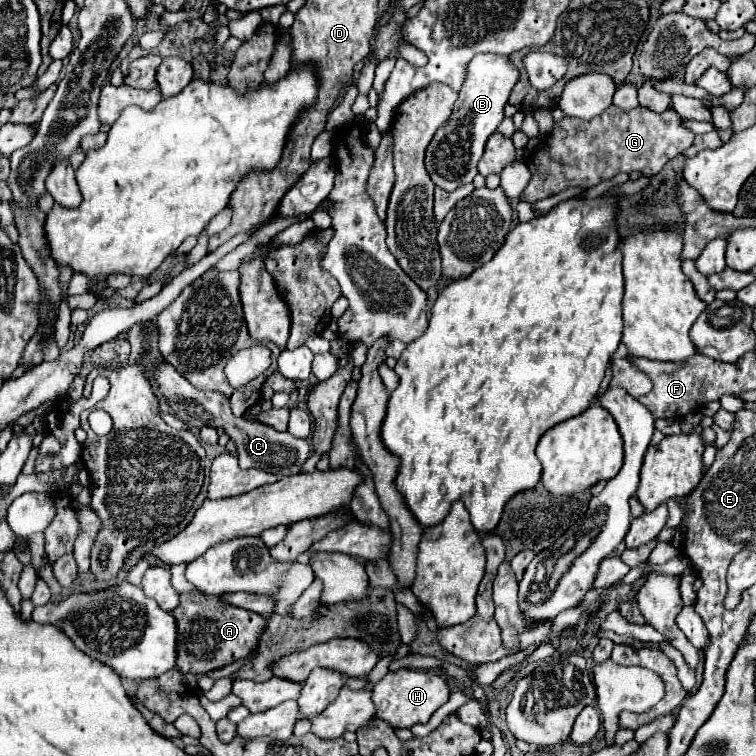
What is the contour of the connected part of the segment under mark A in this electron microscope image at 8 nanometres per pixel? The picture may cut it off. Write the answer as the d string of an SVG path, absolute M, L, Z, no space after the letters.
M200 590L180 594L180 606L172 612L178 622L178 668L182 674L194 672L198 676L222 668L234 660L246 658L258 648L266 630L266 620L256 612L220 602L218 598L206 598Z

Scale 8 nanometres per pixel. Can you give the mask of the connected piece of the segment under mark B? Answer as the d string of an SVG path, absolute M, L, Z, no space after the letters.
M478 54L472 58L472 62L468 64L466 82L454 104L454 112L450 120L434 134L426 150L424 164L432 182L438 188L454 192L458 186L470 184L474 180L474 176L478 174L476 164L484 154L486 140L500 126L504 118L504 106L516 80L518 80L518 70L508 62L508 56Z

